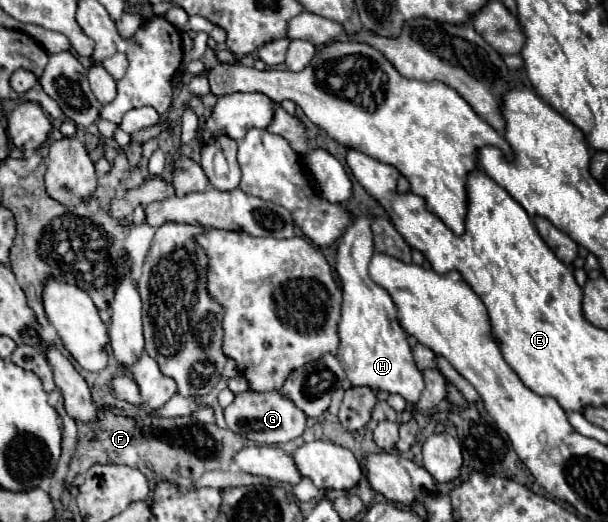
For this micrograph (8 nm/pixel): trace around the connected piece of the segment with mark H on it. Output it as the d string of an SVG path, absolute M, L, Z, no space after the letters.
M360 215L356 217L354 225L342 235L336 253L336 273L342 289L338 321L340 347L336 357L342 363L352 387L366 385L370 389L376 387L388 393L398 393L410 405L414 405L424 391L424 379L414 365L408 337L396 321L396 307L392 297L368 275L368 263L372 253L374 243L370 231L370 215Z

